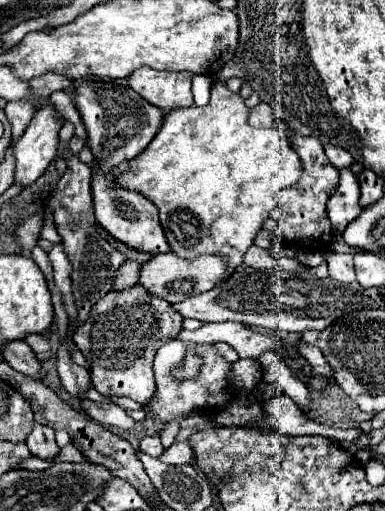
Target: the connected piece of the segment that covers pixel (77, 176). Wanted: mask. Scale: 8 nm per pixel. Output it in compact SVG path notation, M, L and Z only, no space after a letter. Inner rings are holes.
M64 151L62 155L68 163L66 173L60 177L58 187L50 199L50 207L54 209L54 223L58 227L58 233L62 237L64 243L64 251L68 253L68 259L72 261L72 293L74 293L74 301L78 307L78 315L76 321L70 323L68 329L68 339L72 339L74 329L80 327L86 319L90 309L94 307L94 303L106 295L112 287L112 279L116 277L118 267L126 261L126 257L122 253L116 251L118 241L114 241L100 225L96 225L94 221L94 209L92 209L92 189L90 189L90 179L92 179L92 169L82 163L76 155L72 155L70 151Z

